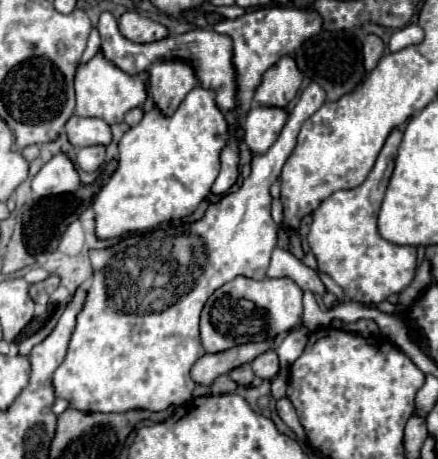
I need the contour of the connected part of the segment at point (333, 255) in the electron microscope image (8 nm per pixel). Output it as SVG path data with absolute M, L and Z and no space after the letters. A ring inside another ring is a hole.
M393 130L377 156L373 170L359 188L339 190L319 204L313 212L313 224L307 236L311 252L317 256L319 270L327 272L343 292L365 304L379 304L391 294L403 292L415 278L415 258L417 250L413 246L395 246L383 240L377 232L377 212L379 200L387 190L389 178L393 174L393 164L397 148L401 144L403 132Z

